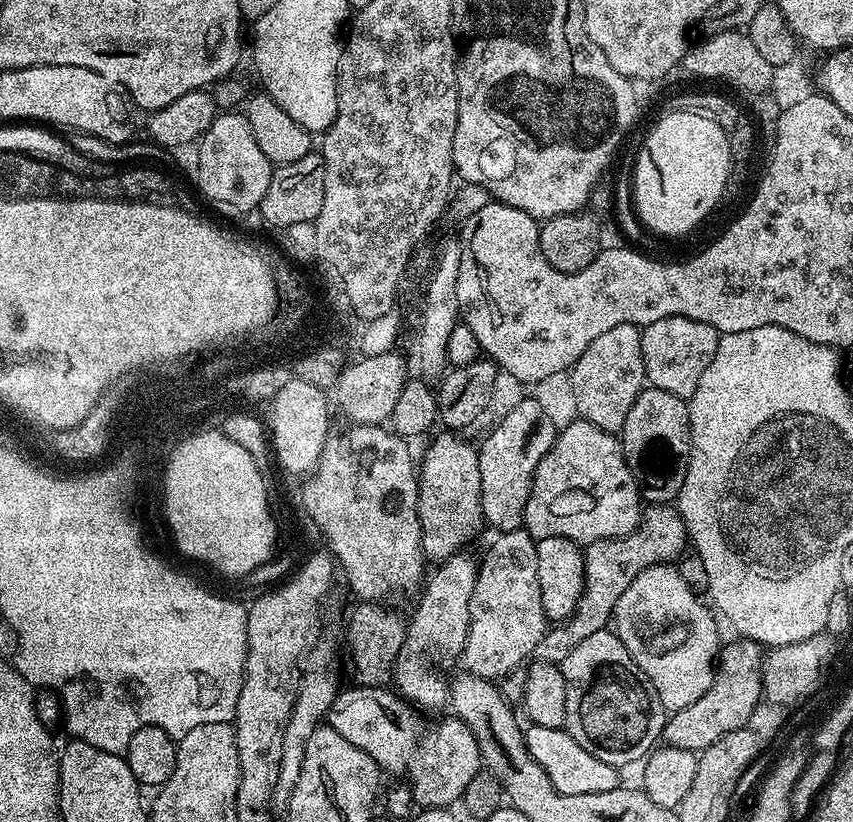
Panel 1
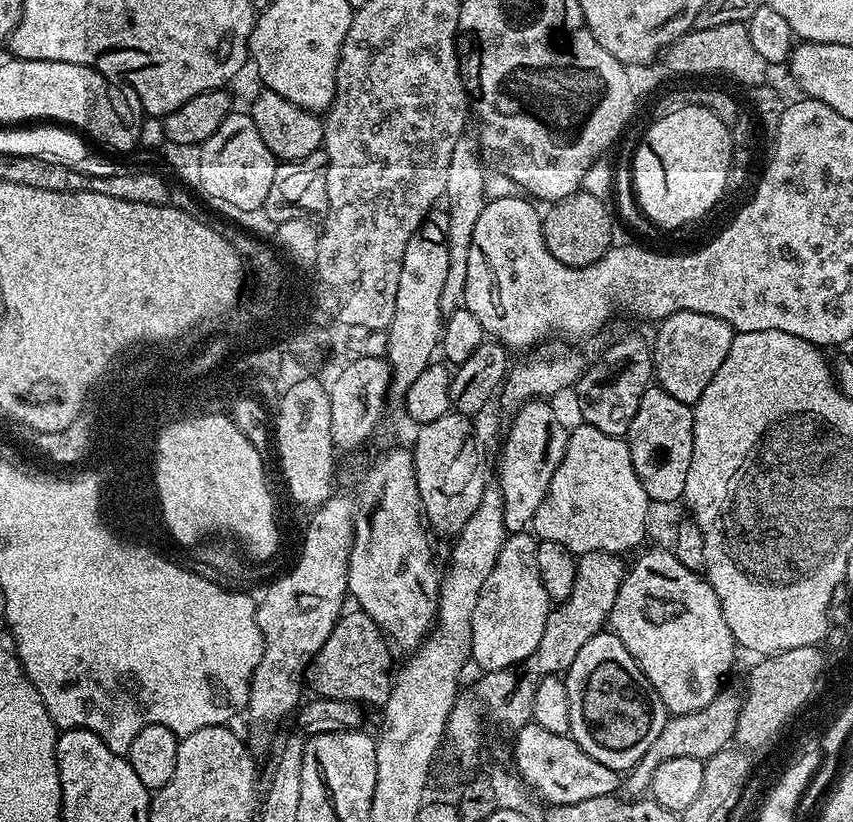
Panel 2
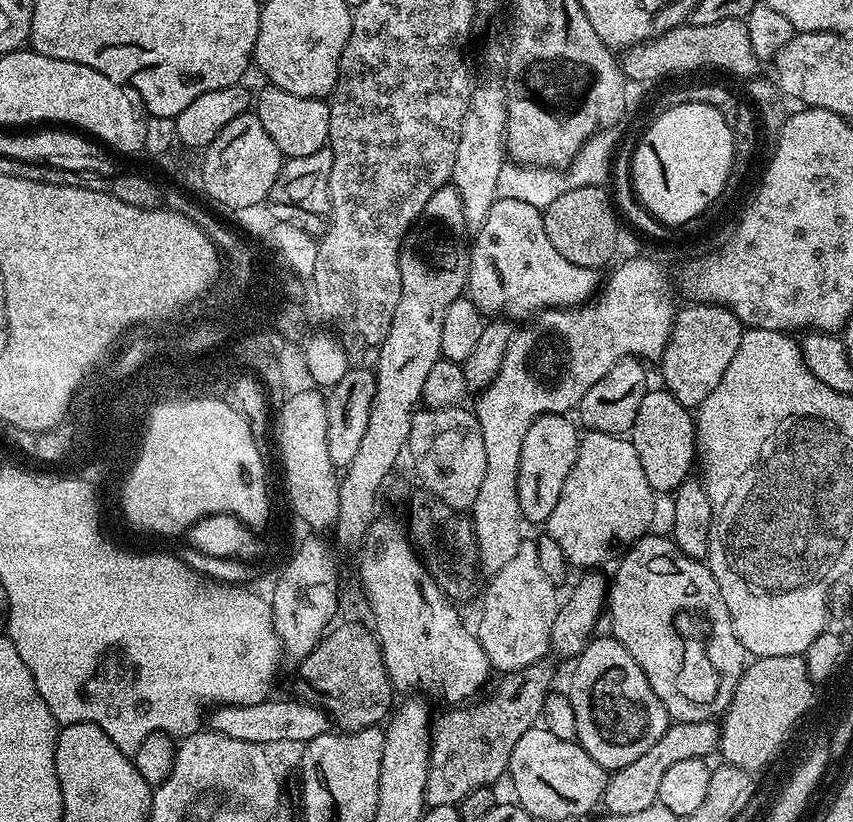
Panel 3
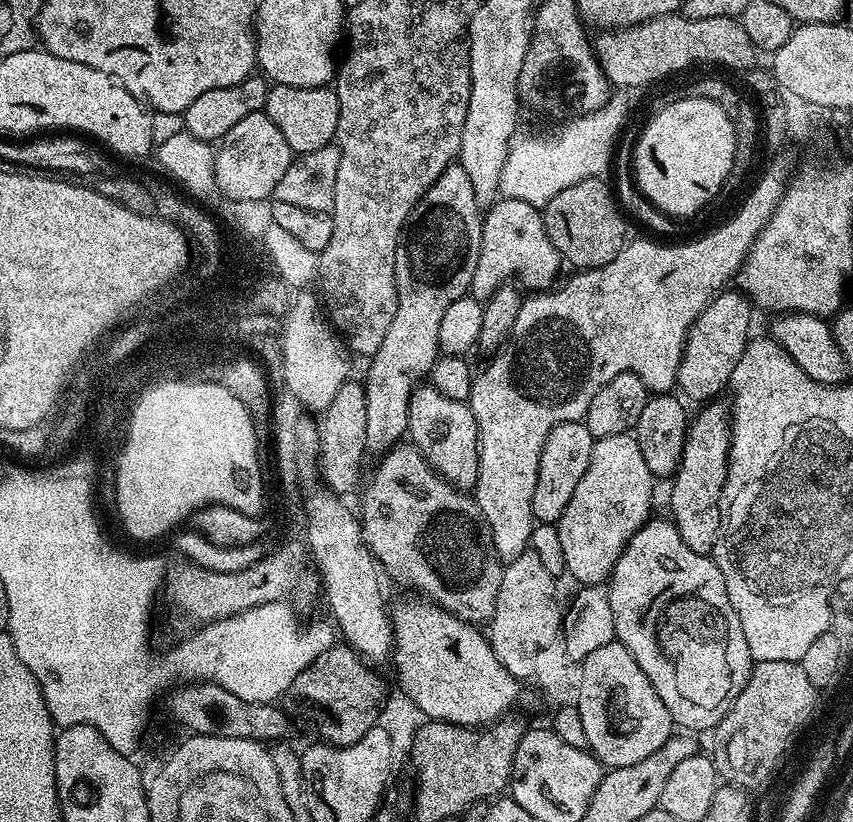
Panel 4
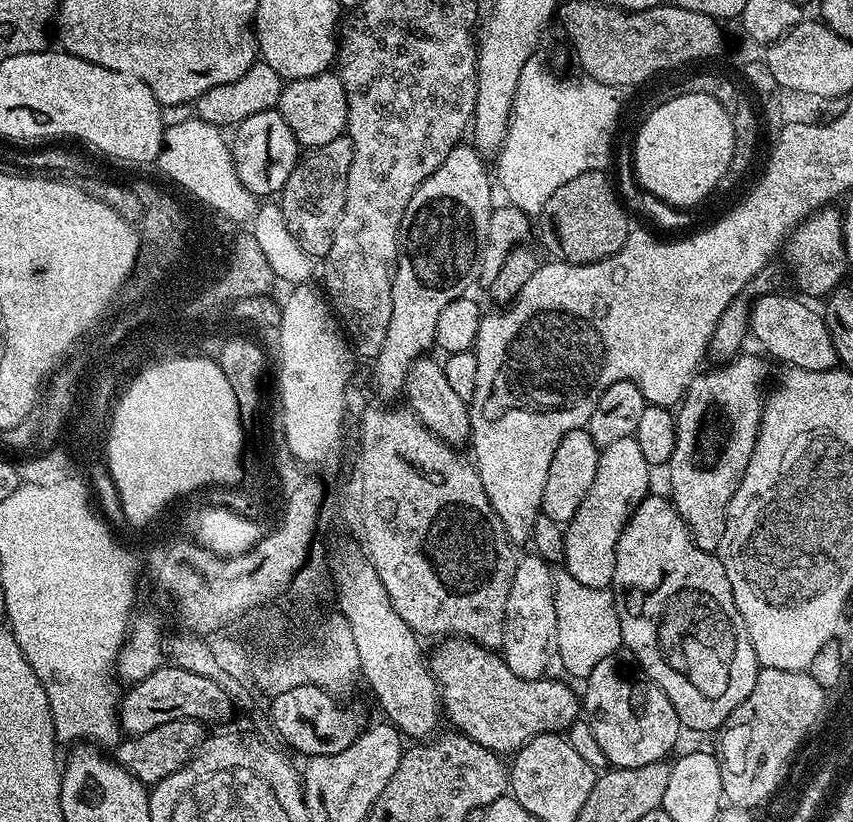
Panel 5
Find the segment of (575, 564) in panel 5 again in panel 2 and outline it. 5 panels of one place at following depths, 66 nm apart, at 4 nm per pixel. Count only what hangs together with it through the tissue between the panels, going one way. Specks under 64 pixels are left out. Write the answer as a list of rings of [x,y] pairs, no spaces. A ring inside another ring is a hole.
[[[583,422],[577,425],[576,429],[573,427],[568,433],[566,454],[558,470],[554,470],[554,478],[550,478],[550,486],[542,506],[538,506],[534,514],[530,525],[531,535],[537,541],[558,542],[577,557],[588,552],[625,554],[631,548],[639,549],[639,544],[644,540],[644,531],[648,528],[650,501],[646,490],[642,490],[642,482],[638,482],[638,474],[634,474],[634,462],[630,462],[627,439],[602,434],[602,430]]]

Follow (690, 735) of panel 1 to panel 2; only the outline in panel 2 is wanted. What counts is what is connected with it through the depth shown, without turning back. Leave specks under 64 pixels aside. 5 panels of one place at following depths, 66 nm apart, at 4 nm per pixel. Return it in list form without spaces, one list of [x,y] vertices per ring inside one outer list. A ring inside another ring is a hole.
[[[721,690],[714,698],[714,702],[710,702],[710,706],[706,706],[700,712],[681,716],[669,715],[666,726],[662,726],[662,734],[654,738],[650,750],[646,750],[646,754],[642,754],[640,761],[623,777],[623,791],[628,791],[625,793],[632,798],[643,797],[652,787],[654,770],[658,770],[658,766],[666,762],[666,758],[698,758],[705,761],[723,748],[729,747],[736,735],[741,703],[742,696],[739,691]]]

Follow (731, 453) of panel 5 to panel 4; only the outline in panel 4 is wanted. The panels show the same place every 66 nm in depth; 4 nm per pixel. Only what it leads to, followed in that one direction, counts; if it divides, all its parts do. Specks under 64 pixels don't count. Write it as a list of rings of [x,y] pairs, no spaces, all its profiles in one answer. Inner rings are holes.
[[[708,402],[697,416],[691,417],[688,433],[684,439],[684,449],[680,465],[676,467],[675,476],[671,477],[672,493],[668,496],[668,504],[672,507],[670,519],[676,525],[678,534],[682,534],[682,542],[694,550],[694,554],[709,555],[720,533],[720,506],[724,499],[724,483],[728,481],[728,451],[732,445],[732,422],[730,408],[727,403]]]

